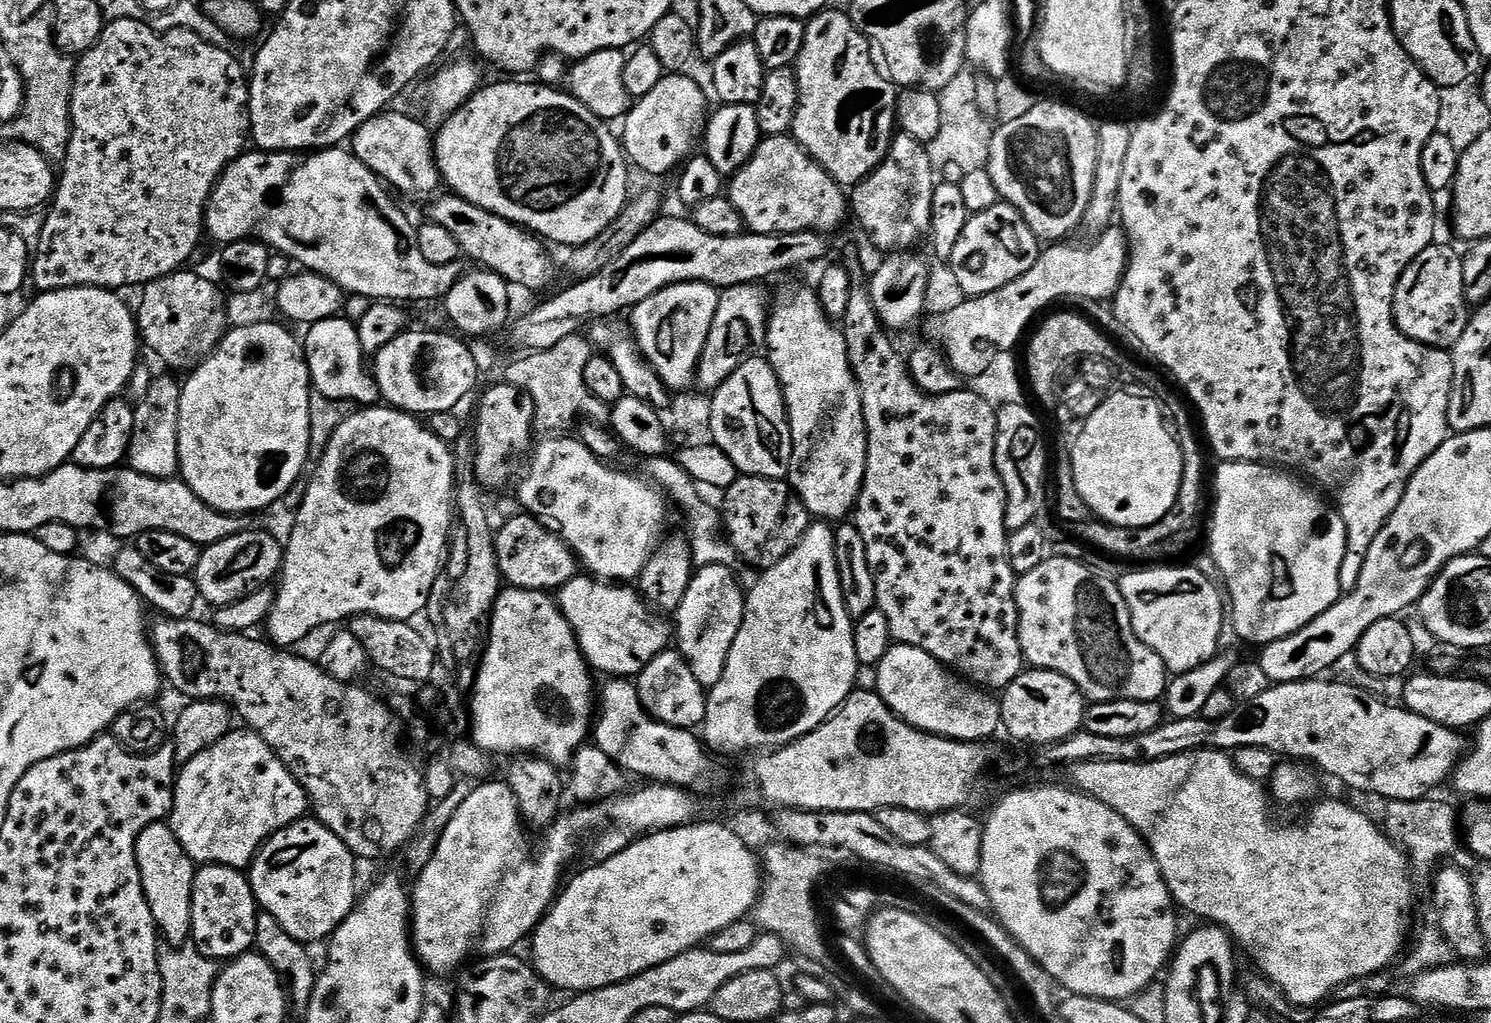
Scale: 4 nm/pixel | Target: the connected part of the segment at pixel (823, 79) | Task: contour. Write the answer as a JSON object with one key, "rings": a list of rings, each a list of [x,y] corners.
{"rings":[[[825,10],[807,21],[804,45],[795,57],[794,71],[800,104],[792,123],[791,135],[805,152],[821,164],[841,186],[855,186],[866,179],[888,157],[888,147],[897,131],[896,97],[898,89],[872,61],[874,48],[867,36],[854,26],[847,11]]]}

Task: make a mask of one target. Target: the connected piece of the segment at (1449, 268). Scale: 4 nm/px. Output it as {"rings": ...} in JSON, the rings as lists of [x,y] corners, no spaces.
{"rings":[[[1434,242],[1402,274],[1394,294],[1394,318],[1404,336],[1428,348],[1451,349],[1462,338],[1470,319],[1470,305],[1462,286],[1463,255],[1448,244]]]}

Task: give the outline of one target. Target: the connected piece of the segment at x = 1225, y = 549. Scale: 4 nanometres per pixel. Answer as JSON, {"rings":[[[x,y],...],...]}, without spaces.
{"rings":[[[1224,462],[1219,467],[1220,469],[1216,472],[1216,509],[1212,512],[1212,533],[1208,536],[1208,544],[1212,547],[1212,560],[1216,563],[1221,578],[1224,579],[1223,587],[1226,589],[1226,596],[1230,601],[1231,631],[1233,628],[1242,639],[1249,640],[1252,644],[1272,644],[1275,640],[1287,641],[1298,630],[1302,630],[1310,622],[1314,622],[1314,618],[1318,618],[1323,612],[1330,610],[1330,606],[1334,606],[1340,599],[1342,595],[1340,571],[1344,555],[1348,552],[1346,526],[1336,513],[1335,507],[1330,506],[1329,501],[1315,487],[1309,486],[1299,475],[1293,474],[1291,471],[1266,464],[1242,464],[1239,462]]]}

